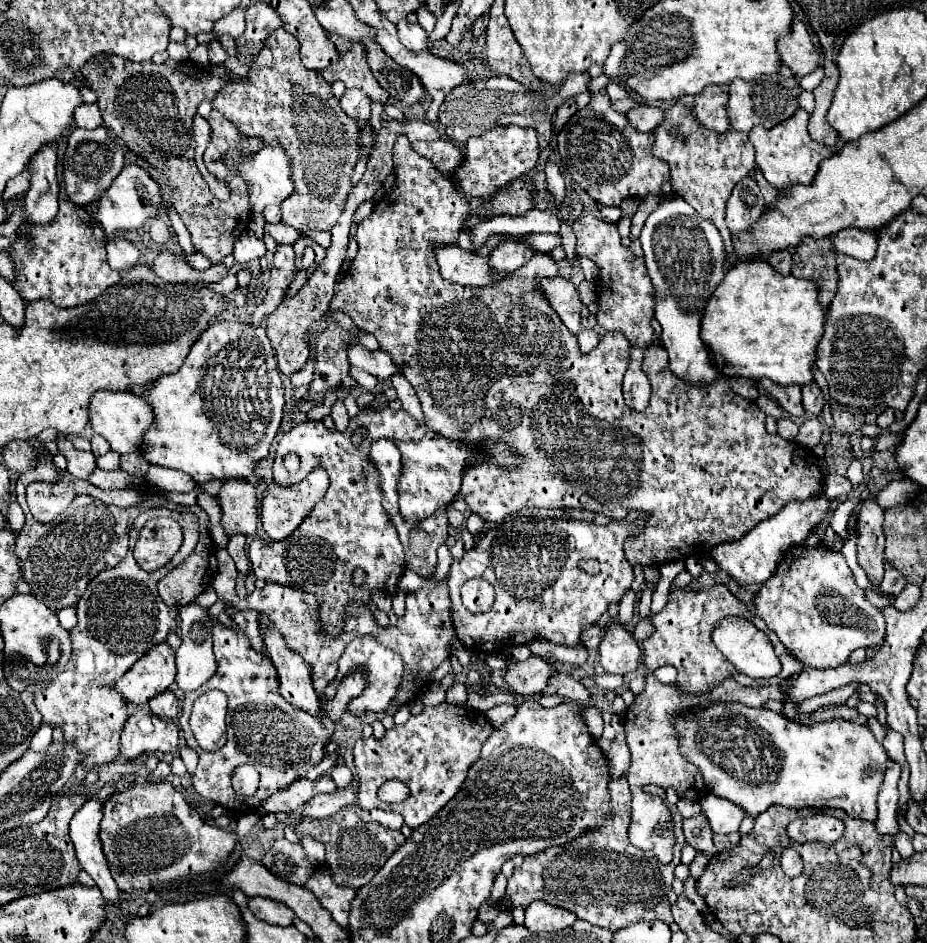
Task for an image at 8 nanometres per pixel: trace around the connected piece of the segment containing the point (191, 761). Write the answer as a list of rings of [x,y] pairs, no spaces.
[[[183,747],[183,749],[179,751],[179,755],[181,755],[181,759],[183,759],[185,767],[187,767],[187,773],[193,775],[193,771],[195,771],[195,767],[197,767],[197,753],[195,753],[193,749],[189,749],[189,747]]]

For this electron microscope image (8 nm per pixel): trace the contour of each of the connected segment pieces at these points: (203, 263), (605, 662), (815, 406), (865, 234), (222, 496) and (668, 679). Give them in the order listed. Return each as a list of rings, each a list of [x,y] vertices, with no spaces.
[[[201,253],[187,257],[187,263],[189,263],[193,269],[197,269],[197,271],[207,271],[207,269],[211,267],[211,261],[209,261],[207,257],[203,257]]]
[[[611,619],[607,625],[607,633],[599,645],[599,659],[607,673],[625,675],[639,667],[643,653],[635,637]]]
[[[813,381],[813,383],[803,385],[803,387],[801,387],[801,393],[803,393],[803,407],[805,407],[805,411],[809,411],[809,413],[813,413],[813,415],[819,415],[821,409],[823,409],[825,399],[823,399],[823,393],[821,393],[821,389],[817,387],[817,383]]]
[[[845,229],[833,237],[833,247],[839,253],[857,257],[857,259],[873,259],[877,249],[877,229],[861,231],[861,229]]]
[[[227,481],[219,491],[219,505],[223,509],[223,527],[229,535],[255,535],[259,521],[257,489],[251,481]]]
[[[665,665],[655,670],[653,675],[662,683],[673,684],[677,677],[677,670],[673,666]]]

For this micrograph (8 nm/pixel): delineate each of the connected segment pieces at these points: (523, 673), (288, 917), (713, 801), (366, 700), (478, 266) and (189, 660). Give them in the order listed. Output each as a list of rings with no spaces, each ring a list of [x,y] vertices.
[[[531,655],[527,661],[511,663],[509,669],[505,671],[505,681],[519,695],[533,695],[541,693],[555,673],[557,673],[555,665],[541,657]]]
[[[247,897],[247,907],[257,919],[271,925],[291,925],[295,917],[295,913],[289,907],[267,897]]]
[[[715,795],[703,797],[701,811],[705,813],[715,833],[733,833],[739,829],[741,821],[745,819],[745,811],[741,811],[741,807],[735,807],[735,803],[729,803],[727,799]]]
[[[357,637],[353,639],[343,657],[339,659],[339,675],[335,677],[335,681],[341,681],[343,675],[351,669],[351,667],[365,667],[367,669],[367,687],[363,691],[361,697],[353,699],[347,707],[347,713],[353,715],[353,717],[363,717],[367,713],[377,713],[377,711],[385,711],[389,701],[395,697],[397,693],[397,687],[401,683],[401,675],[403,675],[403,661],[397,653],[385,649],[383,645],[379,645],[375,639],[369,639],[369,637]]]
[[[459,245],[433,247],[433,253],[435,253],[435,259],[439,263],[441,277],[451,281],[451,283],[483,287],[483,285],[495,283],[495,281],[505,277],[505,275],[491,273],[485,257],[475,255],[471,251],[465,251]]]
[[[191,603],[181,607],[179,611],[179,629],[181,629],[181,647],[177,649],[177,687],[181,691],[193,691],[197,687],[201,687],[217,669],[217,661],[213,655],[213,647],[211,647],[211,635],[213,635],[213,627],[219,623],[217,619],[209,617],[209,609],[201,609],[201,605]]]

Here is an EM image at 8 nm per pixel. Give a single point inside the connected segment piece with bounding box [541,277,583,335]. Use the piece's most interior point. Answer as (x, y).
(563, 297)

